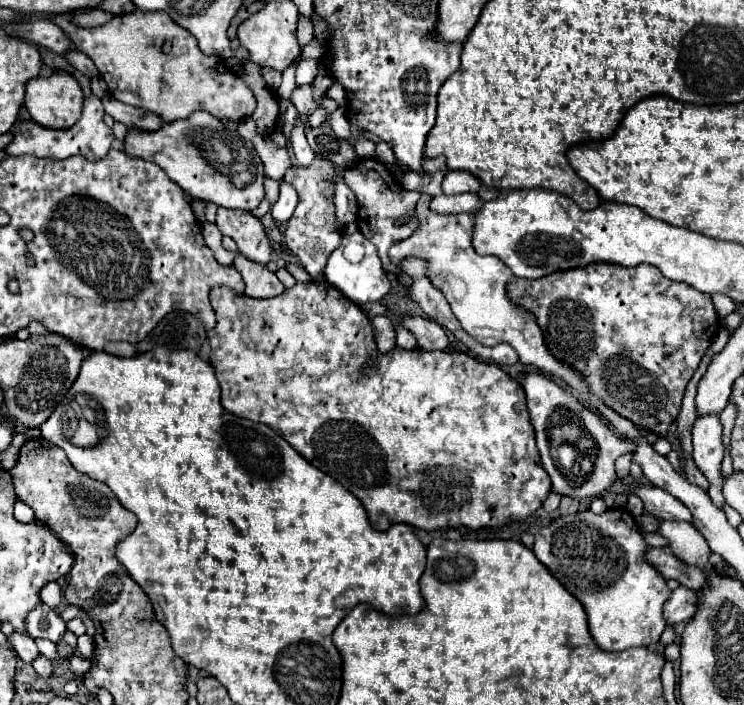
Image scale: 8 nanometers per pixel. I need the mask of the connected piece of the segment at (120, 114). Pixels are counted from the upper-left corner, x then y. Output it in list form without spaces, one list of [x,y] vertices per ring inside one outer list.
[[[105,98],[103,100],[105,112],[111,114],[117,122],[123,122],[125,126],[137,126],[141,130],[157,130],[161,126],[161,116],[143,108],[127,106],[115,98]]]

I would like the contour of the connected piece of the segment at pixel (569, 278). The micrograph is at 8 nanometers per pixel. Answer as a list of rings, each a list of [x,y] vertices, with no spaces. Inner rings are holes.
[[[593,262],[585,268],[553,272],[537,280],[517,278],[509,284],[509,296],[513,300],[517,298],[527,310],[533,310],[555,358],[575,366],[587,378],[593,394],[609,408],[653,434],[667,434],[675,424],[685,386],[717,334],[717,312],[711,296],[685,282],[665,278],[649,264],[625,268],[619,264]]]

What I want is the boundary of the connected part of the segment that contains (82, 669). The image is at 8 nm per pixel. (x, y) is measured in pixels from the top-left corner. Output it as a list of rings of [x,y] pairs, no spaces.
[[[71,656],[69,658],[69,670],[71,670],[71,674],[73,676],[81,676],[81,674],[85,674],[87,670],[89,670],[89,660],[83,660],[83,658],[79,658],[79,656]]]

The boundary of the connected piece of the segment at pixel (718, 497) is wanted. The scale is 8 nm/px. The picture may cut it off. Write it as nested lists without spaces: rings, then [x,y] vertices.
[[[703,414],[693,424],[693,460],[697,468],[709,478],[709,498],[723,510],[725,498],[721,494],[721,462],[725,456],[723,424],[719,414]]]

